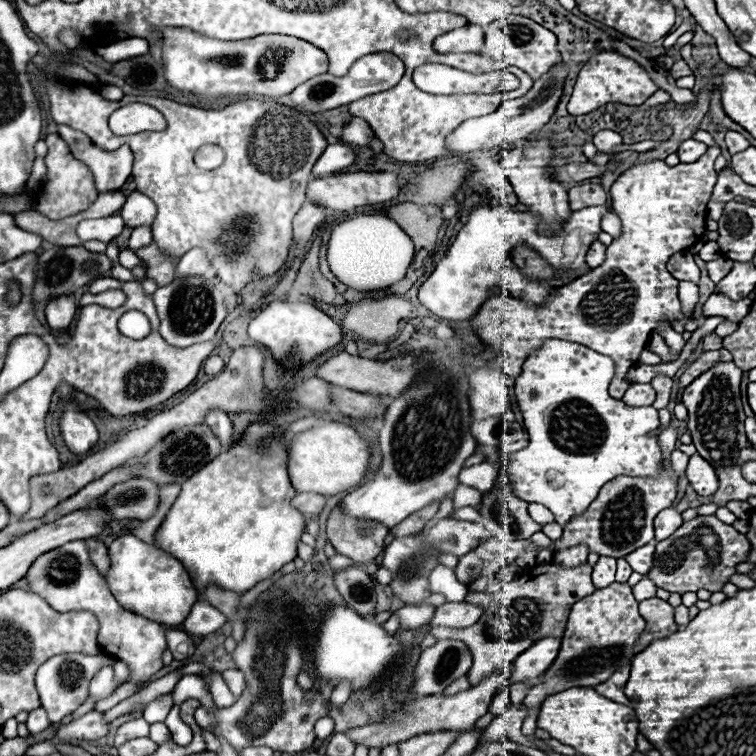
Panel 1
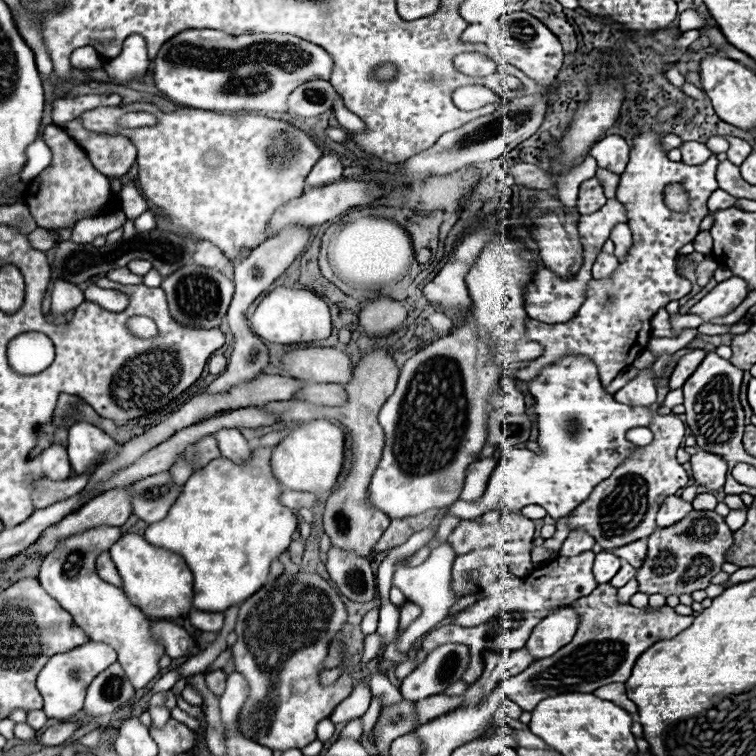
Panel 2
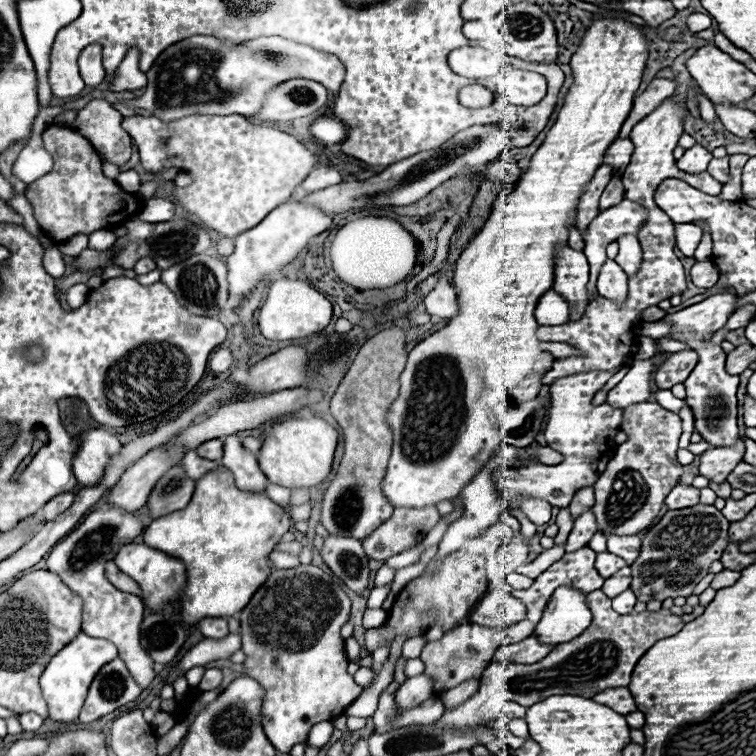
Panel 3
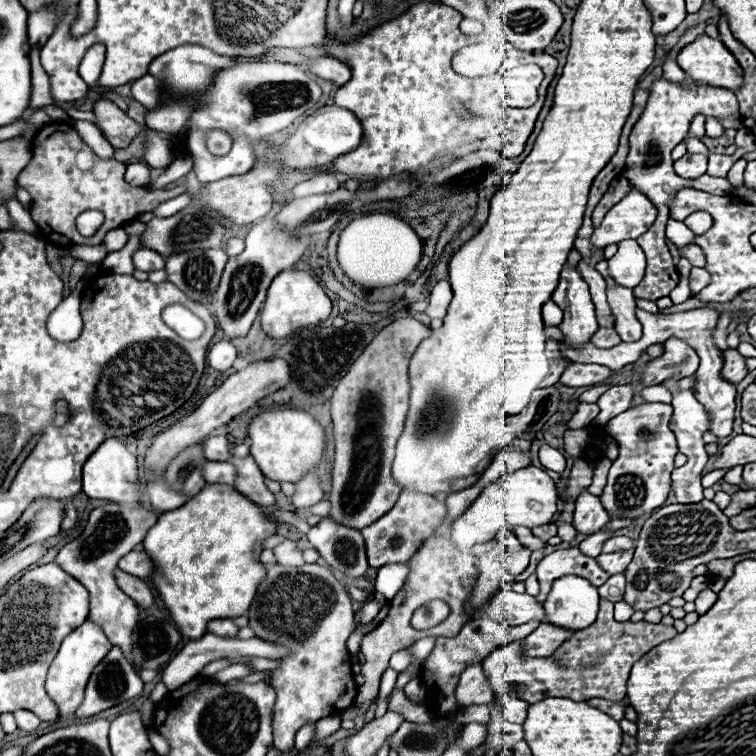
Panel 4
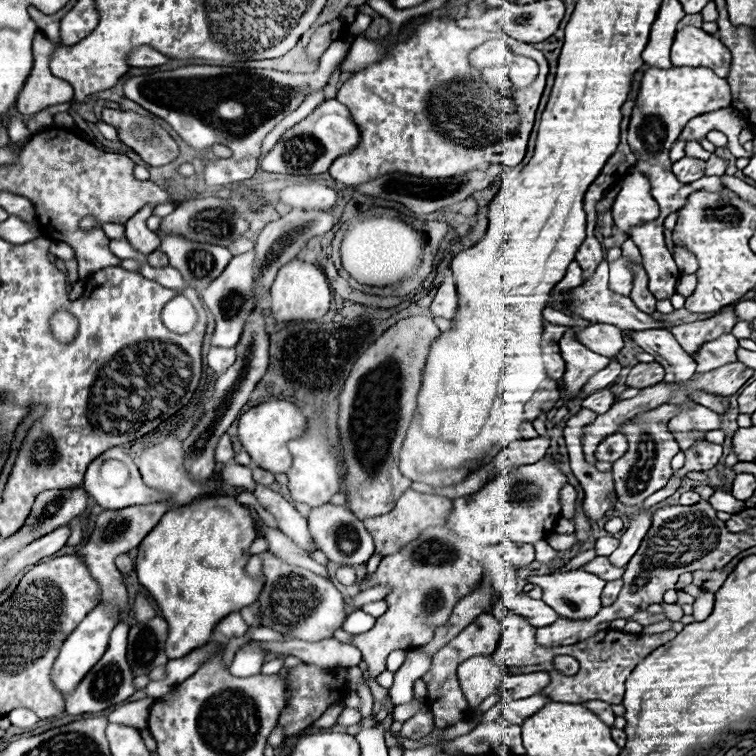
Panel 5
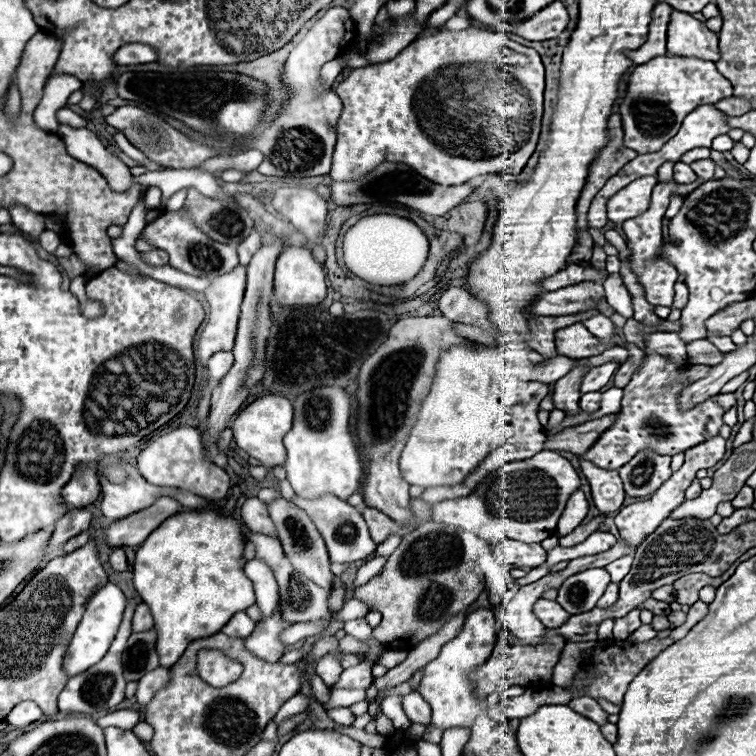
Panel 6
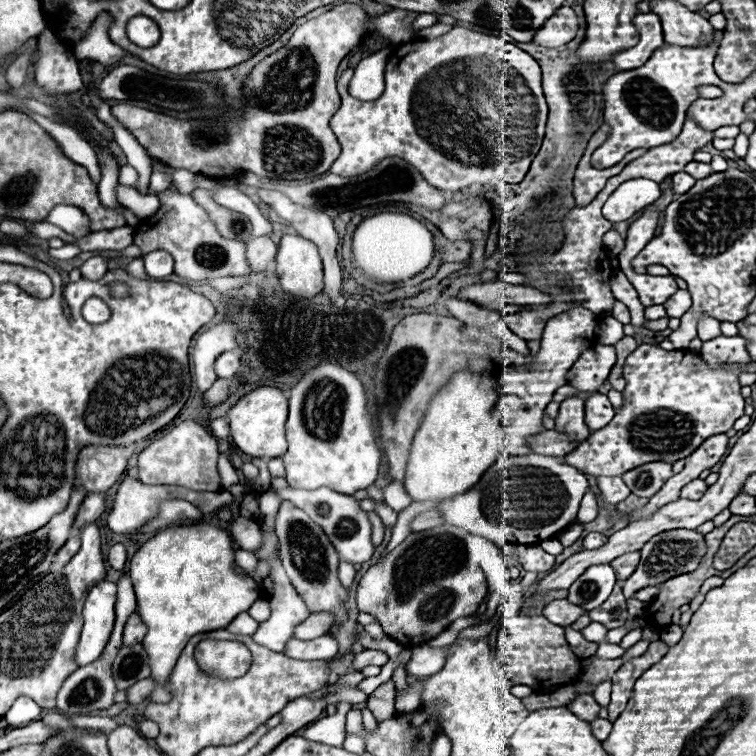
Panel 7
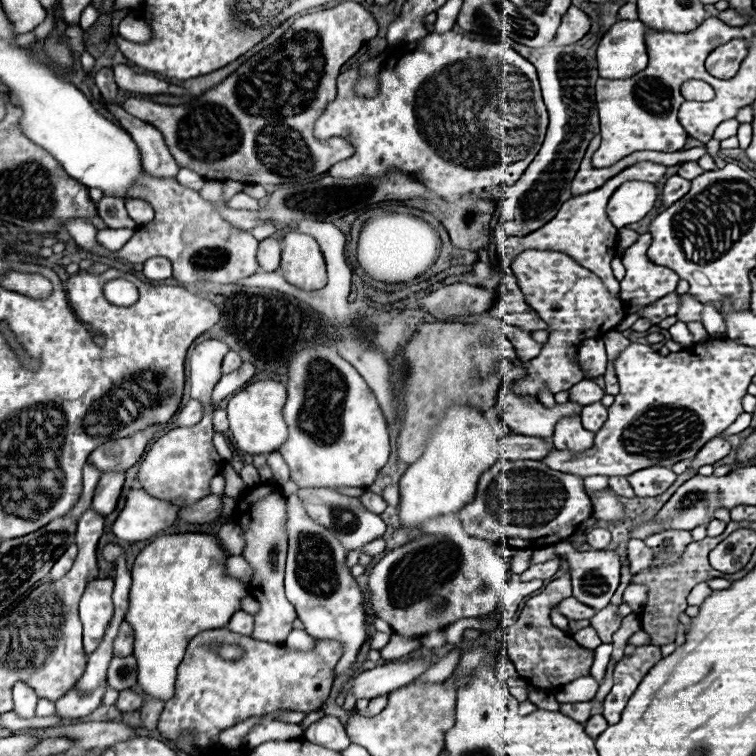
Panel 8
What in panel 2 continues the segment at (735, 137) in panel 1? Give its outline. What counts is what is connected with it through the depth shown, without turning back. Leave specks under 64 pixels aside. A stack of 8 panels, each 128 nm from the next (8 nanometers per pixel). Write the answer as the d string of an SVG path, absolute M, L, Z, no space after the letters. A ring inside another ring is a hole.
M726 136L726 138L728 138L728 142L730 142L730 150L726 152L726 154L728 154L728 160L730 160L732 164L740 166L740 164L746 160L746 156L752 152L752 148L750 148L748 142L744 142L744 140L740 140L740 138L734 138L734 136Z

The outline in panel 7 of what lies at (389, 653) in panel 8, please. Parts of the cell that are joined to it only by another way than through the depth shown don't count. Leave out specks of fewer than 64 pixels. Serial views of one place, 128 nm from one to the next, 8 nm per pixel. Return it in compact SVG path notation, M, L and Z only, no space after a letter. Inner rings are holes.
M364 650L364 652L360 652L360 654L354 656L354 668L356 670L362 670L368 664L382 667L388 660L390 658L386 652L380 652L380 650Z

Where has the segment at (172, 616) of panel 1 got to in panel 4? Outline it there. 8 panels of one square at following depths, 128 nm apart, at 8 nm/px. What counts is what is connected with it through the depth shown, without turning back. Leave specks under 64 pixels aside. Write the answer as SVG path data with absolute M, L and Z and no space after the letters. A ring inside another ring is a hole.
M132 550L132 552L128 552L126 556L120 558L118 568L124 570L124 572L130 572L132 576L138 576L138 578L150 582L154 564L152 564L152 560L148 558L146 552L134 552L134 550Z

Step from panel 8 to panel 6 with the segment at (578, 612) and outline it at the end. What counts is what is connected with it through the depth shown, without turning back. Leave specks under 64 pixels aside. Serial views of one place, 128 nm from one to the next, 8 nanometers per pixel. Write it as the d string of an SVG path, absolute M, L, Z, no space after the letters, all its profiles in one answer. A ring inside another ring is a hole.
M544 598L538 600L534 612L544 622L546 628L560 628L570 618L570 614L556 600L544 600Z

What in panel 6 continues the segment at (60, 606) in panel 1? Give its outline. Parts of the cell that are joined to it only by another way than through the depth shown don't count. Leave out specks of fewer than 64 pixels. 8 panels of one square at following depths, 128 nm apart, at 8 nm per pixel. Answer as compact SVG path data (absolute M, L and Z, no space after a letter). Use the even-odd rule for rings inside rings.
M160 496L150 508L128 516L128 520L116 520L106 528L106 544L112 548L142 544L166 518L182 512L184 506L168 496Z

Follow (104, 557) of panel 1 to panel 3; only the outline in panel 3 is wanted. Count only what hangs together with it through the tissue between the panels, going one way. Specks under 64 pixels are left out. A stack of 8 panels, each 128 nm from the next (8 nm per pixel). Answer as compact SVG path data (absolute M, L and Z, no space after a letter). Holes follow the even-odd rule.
M108 562L108 564L106 564L106 578L108 578L118 590L128 592L128 594L134 594L134 596L142 596L140 586L138 586L130 576L126 576L124 572L120 572L114 562Z

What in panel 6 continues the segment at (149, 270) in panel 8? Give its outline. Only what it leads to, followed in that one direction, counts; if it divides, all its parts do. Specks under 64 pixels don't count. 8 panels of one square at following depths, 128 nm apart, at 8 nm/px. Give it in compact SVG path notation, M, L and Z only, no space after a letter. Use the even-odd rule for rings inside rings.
M150 250L150 252L142 252L140 258L148 264L148 266L166 266L168 264L168 256L162 250Z

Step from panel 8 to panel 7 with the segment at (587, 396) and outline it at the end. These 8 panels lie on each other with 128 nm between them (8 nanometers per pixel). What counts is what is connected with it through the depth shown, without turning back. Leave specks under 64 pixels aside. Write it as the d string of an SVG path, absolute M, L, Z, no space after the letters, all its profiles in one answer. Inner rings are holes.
M566 384L566 386L558 388L558 392L554 394L554 400L556 400L556 402L562 402L562 400L572 398L572 396L578 396L578 398L586 400L586 396L594 396L594 394L596 394L596 392L582 392L582 390L578 390L578 388L574 388L574 386Z

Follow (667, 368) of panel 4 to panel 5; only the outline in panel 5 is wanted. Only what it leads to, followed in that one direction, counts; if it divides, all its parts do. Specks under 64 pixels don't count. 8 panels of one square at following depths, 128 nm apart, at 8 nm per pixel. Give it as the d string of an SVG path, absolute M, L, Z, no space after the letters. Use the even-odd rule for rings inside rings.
M728 306L728 308L722 308L718 314L706 318L706 320L674 326L670 332L676 336L678 344L682 348L686 348L686 352L692 352L692 356L694 356L694 352L698 350L698 346L702 342L714 340L722 334L730 334L736 322L738 322L738 318L734 314L734 306ZM642 364L630 368L630 374L624 378L628 388L646 388L664 378L664 368L660 364Z

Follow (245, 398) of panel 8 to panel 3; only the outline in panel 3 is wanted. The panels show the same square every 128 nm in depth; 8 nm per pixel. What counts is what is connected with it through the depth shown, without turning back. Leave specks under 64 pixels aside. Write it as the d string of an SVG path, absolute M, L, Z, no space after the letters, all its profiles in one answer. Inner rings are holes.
M316 416L288 418L282 422L274 422L268 428L262 448L258 452L258 466L272 484L286 488L298 488L298 486L312 488L330 474L336 442L338 442L338 432L326 420Z

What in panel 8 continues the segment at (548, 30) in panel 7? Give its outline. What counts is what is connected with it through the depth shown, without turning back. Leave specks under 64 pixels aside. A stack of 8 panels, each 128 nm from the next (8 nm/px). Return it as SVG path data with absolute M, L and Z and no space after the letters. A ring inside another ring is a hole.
M570 6L570 10L566 12L566 16L562 18L562 24L558 28L558 36L554 40L554 44L558 46L568 46L578 42L580 38L584 38L590 30L590 16L586 12L582 12L576 6Z

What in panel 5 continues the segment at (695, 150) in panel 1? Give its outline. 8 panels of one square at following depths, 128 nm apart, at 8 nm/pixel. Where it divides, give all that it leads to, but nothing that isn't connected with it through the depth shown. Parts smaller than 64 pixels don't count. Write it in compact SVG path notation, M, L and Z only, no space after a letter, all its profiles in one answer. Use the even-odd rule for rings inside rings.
M682 158L682 160L678 160L672 166L672 170L674 170L676 178L680 182L684 182L684 184L694 182L694 180L698 180L698 178L704 176L704 172L702 172L702 160L696 160L696 158Z

